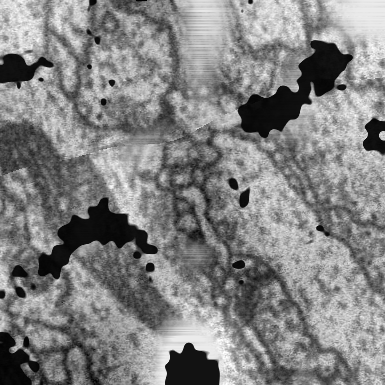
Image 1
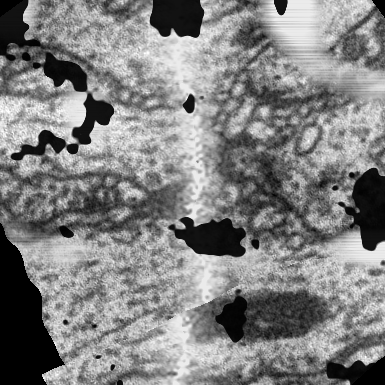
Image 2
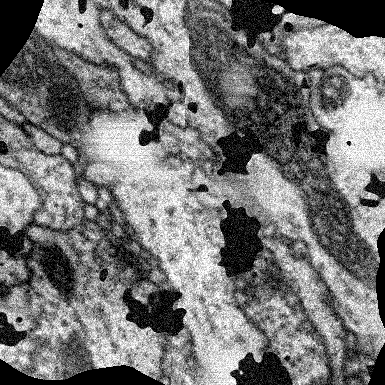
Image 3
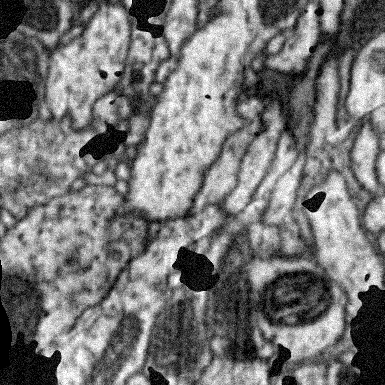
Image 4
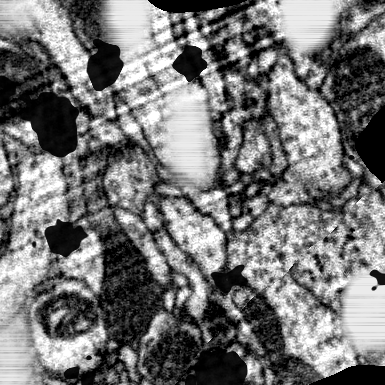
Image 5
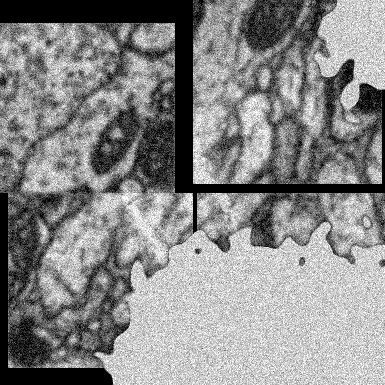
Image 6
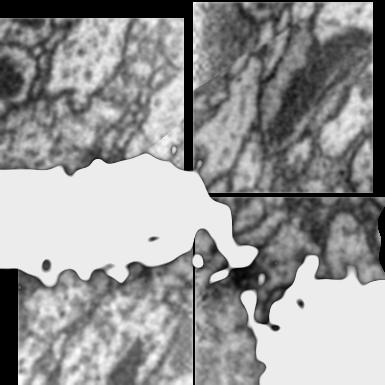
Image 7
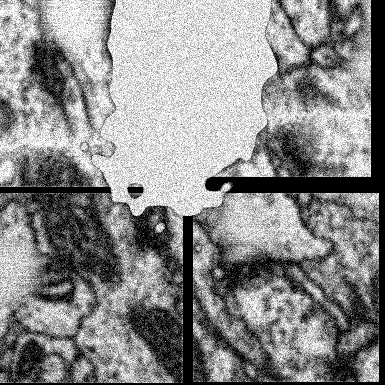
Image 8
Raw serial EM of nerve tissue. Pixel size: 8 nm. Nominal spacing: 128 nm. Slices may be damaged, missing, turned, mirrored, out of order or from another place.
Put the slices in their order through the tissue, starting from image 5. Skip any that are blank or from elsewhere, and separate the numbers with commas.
5, 6, 4, 7, 8, 3, 1, 2

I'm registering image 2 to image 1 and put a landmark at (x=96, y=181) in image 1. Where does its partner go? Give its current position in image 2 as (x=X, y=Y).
(x=248, y=291)

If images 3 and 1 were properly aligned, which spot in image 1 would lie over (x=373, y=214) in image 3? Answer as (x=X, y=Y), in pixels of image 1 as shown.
(x=147, y=363)

